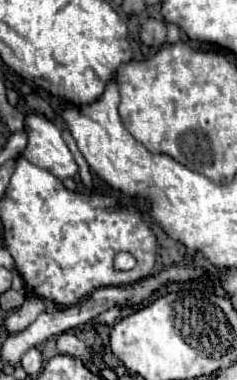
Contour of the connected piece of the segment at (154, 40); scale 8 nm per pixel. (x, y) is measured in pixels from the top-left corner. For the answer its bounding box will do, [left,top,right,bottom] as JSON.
[140,19,166,47]

